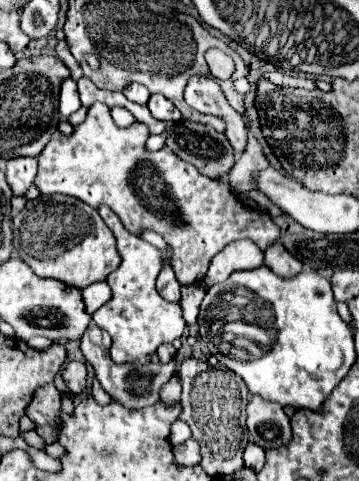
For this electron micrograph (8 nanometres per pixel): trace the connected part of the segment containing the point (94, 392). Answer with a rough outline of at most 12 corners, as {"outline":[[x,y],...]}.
{"outline":[[94,378],[90,394],[100,405],[111,400]]}

